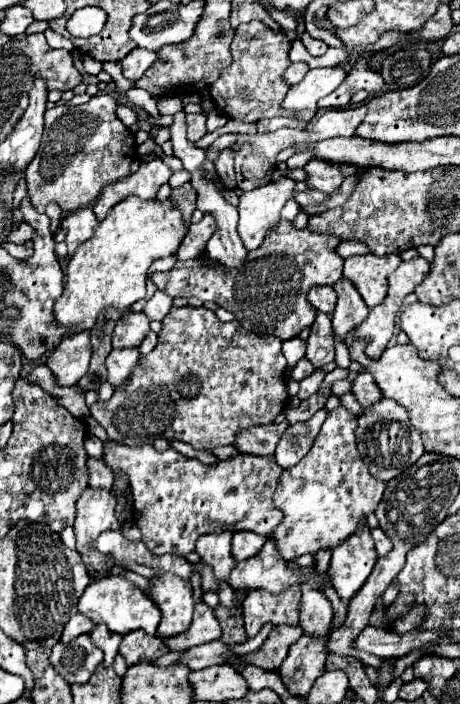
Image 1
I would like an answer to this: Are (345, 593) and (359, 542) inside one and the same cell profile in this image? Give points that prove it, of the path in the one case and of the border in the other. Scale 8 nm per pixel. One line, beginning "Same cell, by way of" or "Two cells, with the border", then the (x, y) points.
Same cell, by way of (346, 591)

